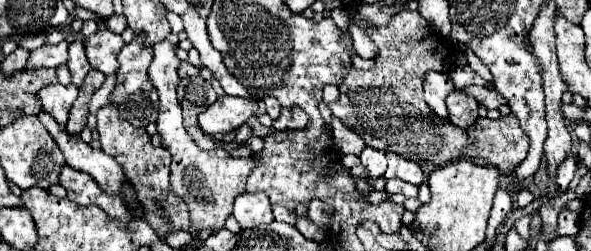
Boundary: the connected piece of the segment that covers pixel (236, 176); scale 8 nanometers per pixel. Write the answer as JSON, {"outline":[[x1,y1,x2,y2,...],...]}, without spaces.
{"outline":[[160,41,154,45,154,59,148,69,148,77,154,83,158,95,160,95,160,113,156,121,156,129,162,137,162,145,172,153,172,189,182,201,186,201,192,217,192,225,202,231,206,227,220,231,224,227,226,217,232,213,232,201,244,193,246,177,258,163,258,155,252,155,248,159,232,159,224,149,214,151,202,151,190,135,184,131,182,125,182,109,176,99,176,87,178,87,178,67,180,59,176,57,176,45,170,41]]}

